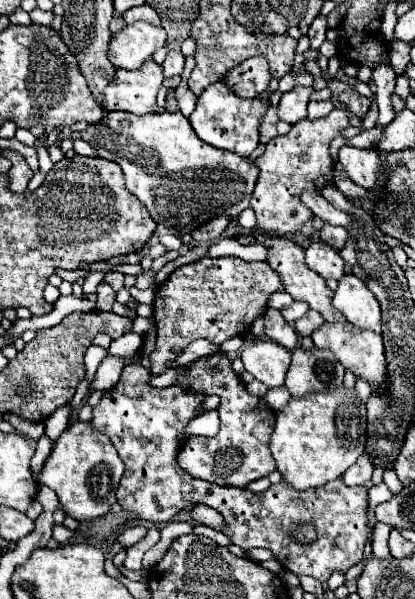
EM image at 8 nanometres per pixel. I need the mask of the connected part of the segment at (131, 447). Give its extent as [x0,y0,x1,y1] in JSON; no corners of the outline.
[92,364,372,582]

